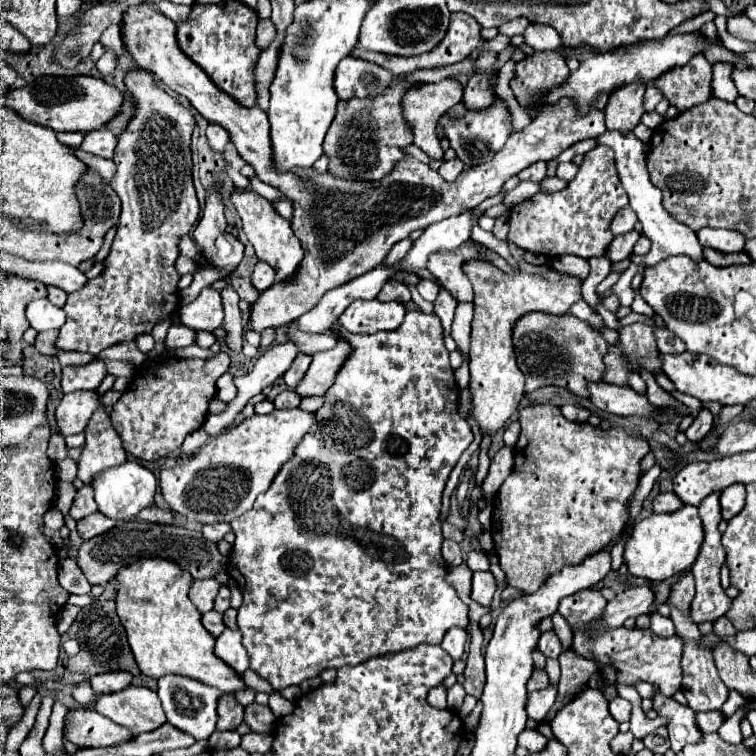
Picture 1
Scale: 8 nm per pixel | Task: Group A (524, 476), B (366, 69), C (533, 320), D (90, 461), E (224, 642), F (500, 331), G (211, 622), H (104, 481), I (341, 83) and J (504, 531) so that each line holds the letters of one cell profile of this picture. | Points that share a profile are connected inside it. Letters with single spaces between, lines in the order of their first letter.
A J
B I
C
D
E
F
G
H

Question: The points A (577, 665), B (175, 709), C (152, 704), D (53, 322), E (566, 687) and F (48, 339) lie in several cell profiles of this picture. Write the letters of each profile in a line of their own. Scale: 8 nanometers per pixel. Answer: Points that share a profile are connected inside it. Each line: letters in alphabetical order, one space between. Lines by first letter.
A E
B
C
D
F

